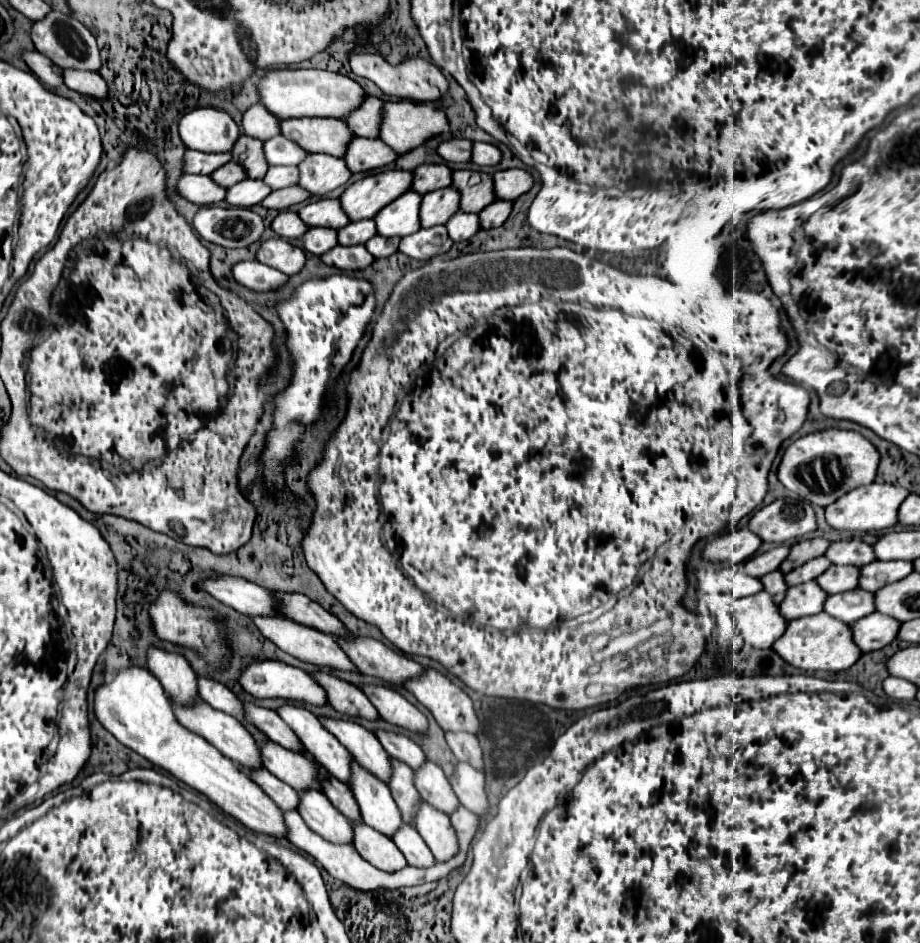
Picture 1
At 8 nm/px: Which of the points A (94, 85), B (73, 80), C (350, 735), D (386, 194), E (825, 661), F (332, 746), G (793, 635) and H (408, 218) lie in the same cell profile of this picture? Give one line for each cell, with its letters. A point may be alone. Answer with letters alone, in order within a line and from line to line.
A B
C
D
E G
F
H

